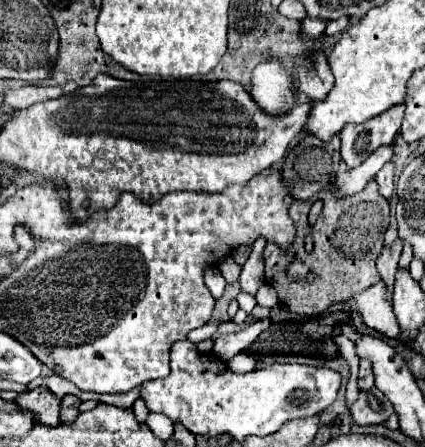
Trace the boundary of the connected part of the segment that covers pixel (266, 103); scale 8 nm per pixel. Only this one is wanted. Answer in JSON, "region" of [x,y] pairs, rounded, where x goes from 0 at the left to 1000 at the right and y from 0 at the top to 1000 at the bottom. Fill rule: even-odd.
{"region":[[[614,139],[595,157],[595,224],[638,260],[656,260],[694,237],[689,228],[689,174],[652,139]]]}

